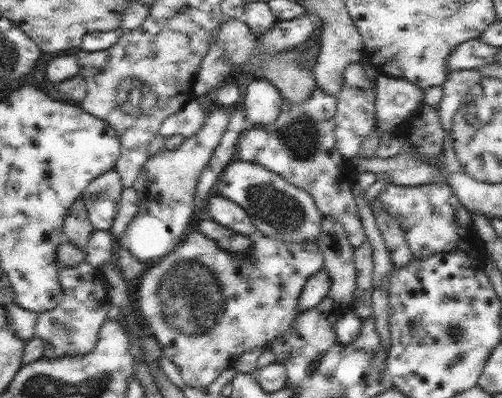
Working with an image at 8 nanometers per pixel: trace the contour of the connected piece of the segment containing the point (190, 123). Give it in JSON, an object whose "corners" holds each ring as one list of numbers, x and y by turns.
{"corners":[[195,98,189,100,186,105,171,116,168,116,161,125,161,136,181,134,181,136,193,137,205,122,207,113,199,105]]}

